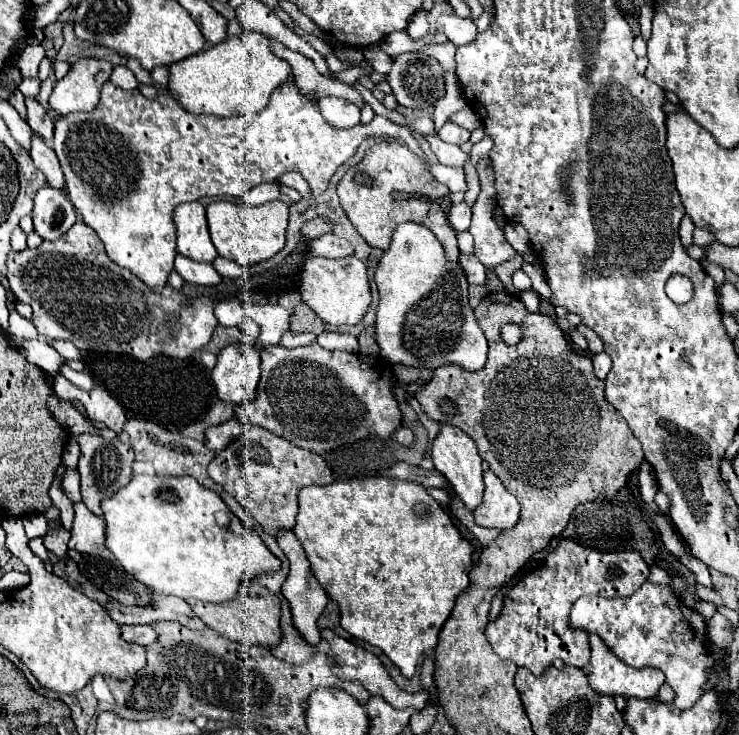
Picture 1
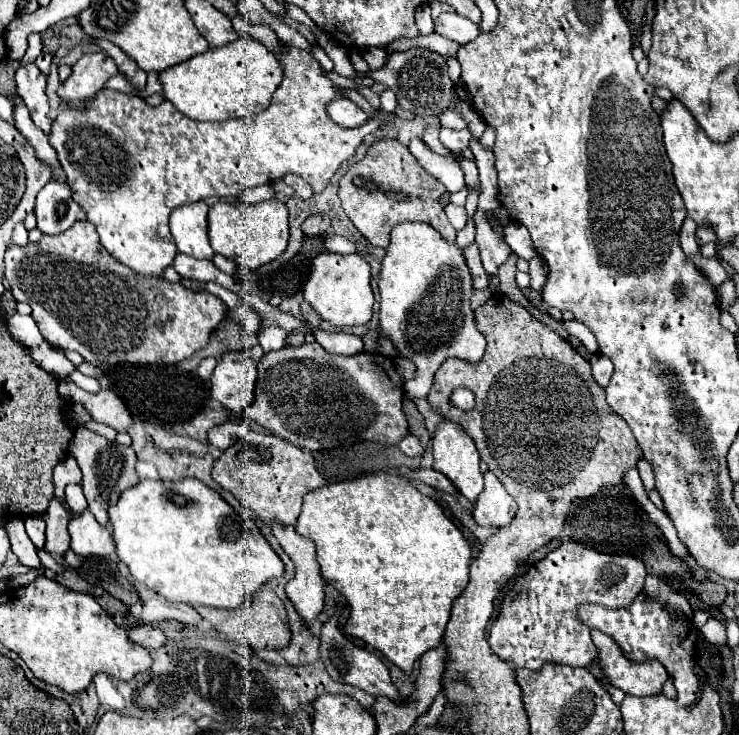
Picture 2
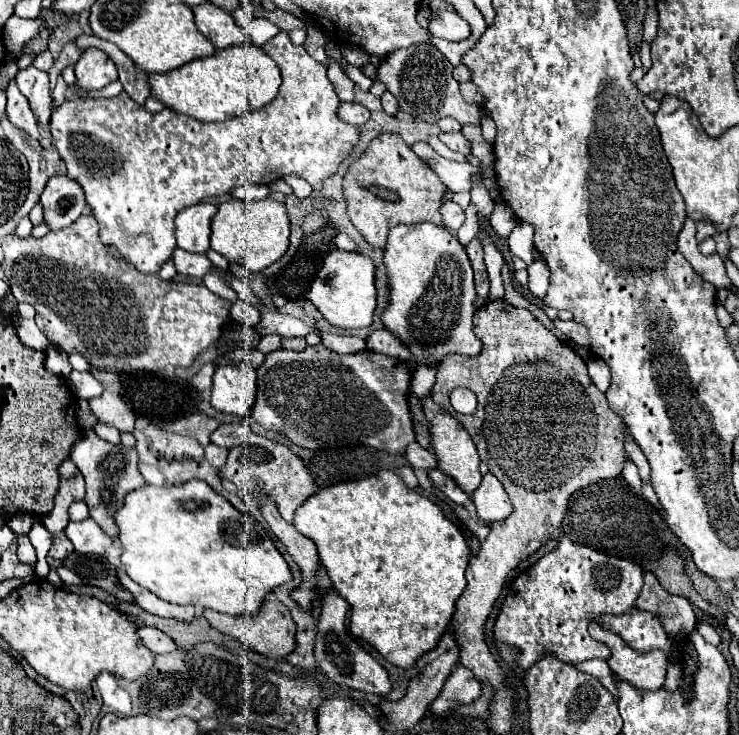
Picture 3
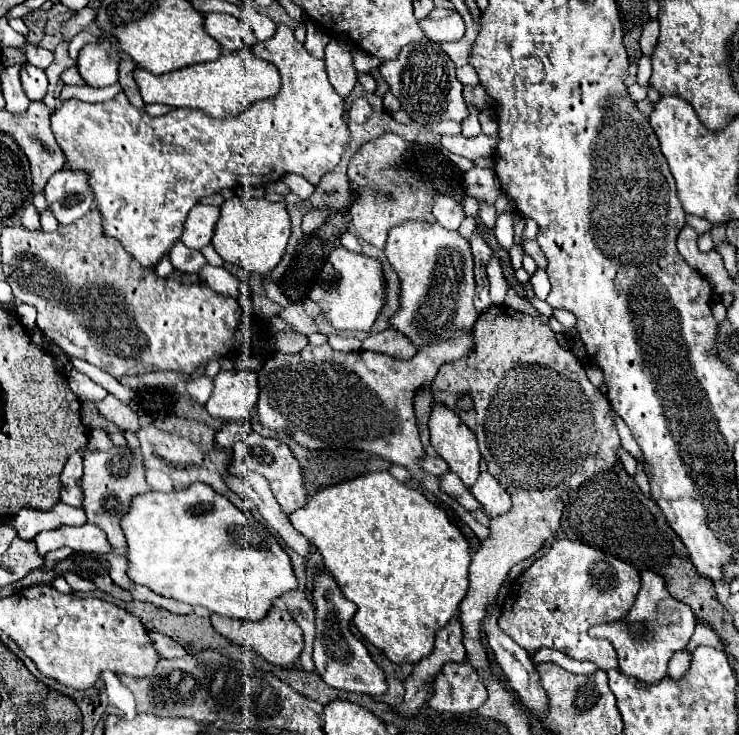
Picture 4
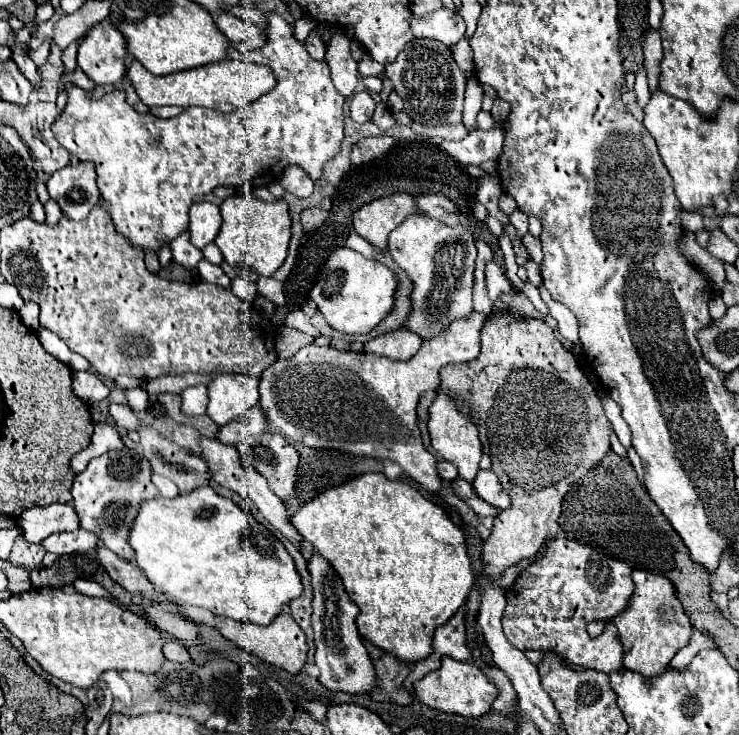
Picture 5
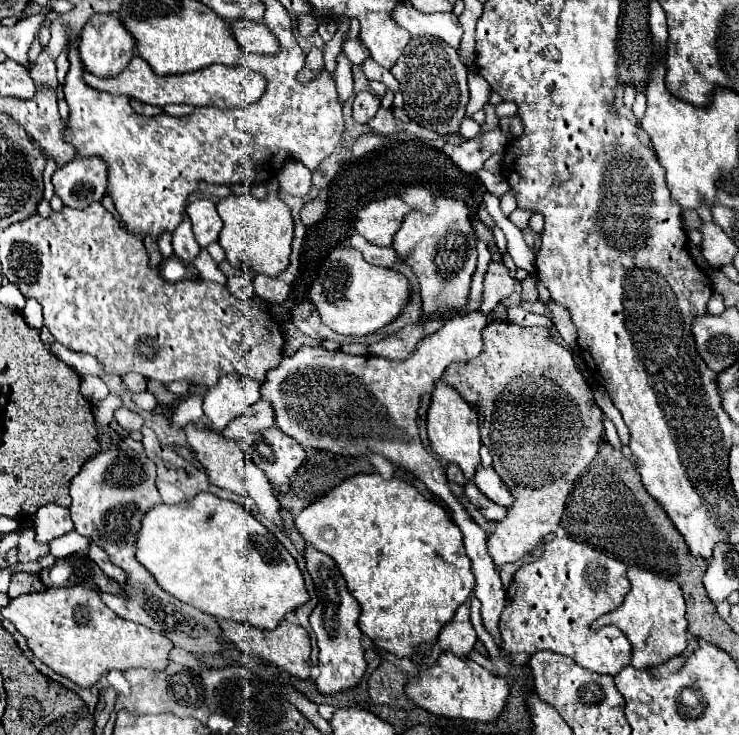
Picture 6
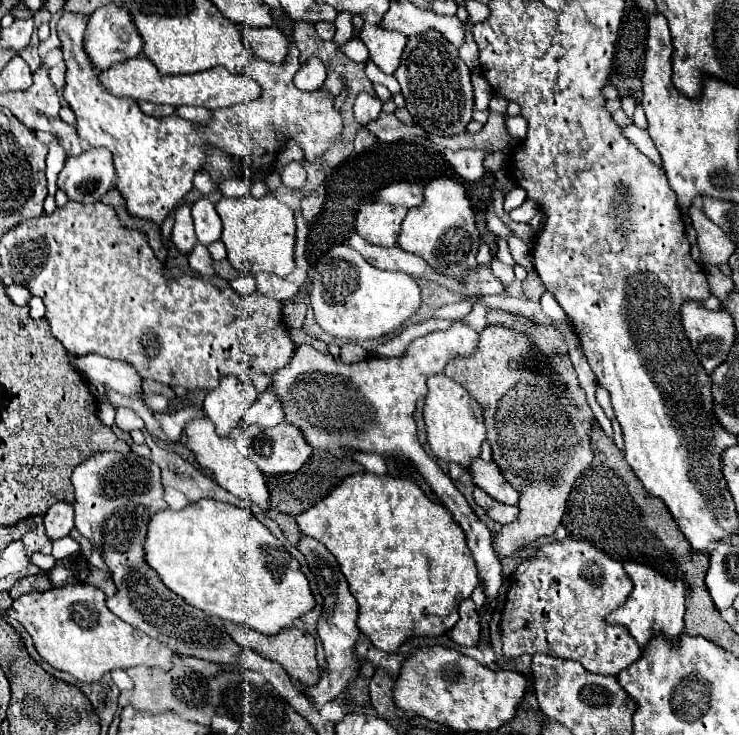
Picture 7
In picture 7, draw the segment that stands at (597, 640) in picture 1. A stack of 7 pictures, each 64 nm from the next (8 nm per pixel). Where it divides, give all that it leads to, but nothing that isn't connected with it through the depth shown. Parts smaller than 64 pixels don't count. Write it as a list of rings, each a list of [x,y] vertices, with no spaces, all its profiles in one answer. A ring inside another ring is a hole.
[[[634,562],[624,564],[624,570],[630,576],[630,580],[634,582],[634,590],[632,590],[630,598],[624,602],[624,606],[620,606],[616,612],[612,612],[608,616],[608,622],[626,626],[630,630],[630,634],[636,638],[636,642],[640,644],[640,648],[644,648],[656,632],[664,632],[672,640],[676,636],[680,636],[684,630],[682,618],[684,618],[684,610],[686,610],[684,608],[684,592],[686,592],[684,580],[668,578],[650,566],[642,566],[642,564],[634,564]]]

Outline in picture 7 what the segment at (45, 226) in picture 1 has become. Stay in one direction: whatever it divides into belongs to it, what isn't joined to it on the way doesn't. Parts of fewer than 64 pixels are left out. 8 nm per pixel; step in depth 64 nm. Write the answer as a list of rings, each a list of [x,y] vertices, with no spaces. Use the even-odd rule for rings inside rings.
[[[88,148],[80,156],[70,156],[58,176],[58,188],[66,190],[70,200],[90,204],[98,202],[116,180],[112,154],[106,148]]]

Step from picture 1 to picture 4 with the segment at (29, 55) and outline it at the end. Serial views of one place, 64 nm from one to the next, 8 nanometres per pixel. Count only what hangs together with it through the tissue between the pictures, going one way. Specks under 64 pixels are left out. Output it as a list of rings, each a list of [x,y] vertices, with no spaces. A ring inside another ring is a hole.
[[[24,62],[20,68],[20,78],[22,78],[24,90],[26,90],[30,100],[42,100],[44,98],[46,88],[48,88],[48,80],[46,80],[44,70],[32,66],[30,62]]]

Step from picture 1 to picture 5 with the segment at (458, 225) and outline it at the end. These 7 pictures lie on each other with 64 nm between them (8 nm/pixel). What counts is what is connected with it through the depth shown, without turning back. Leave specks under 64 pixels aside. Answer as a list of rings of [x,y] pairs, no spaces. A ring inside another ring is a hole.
[[[416,194],[416,206],[422,214],[440,218],[446,224],[456,224],[458,222],[456,206],[440,194]]]

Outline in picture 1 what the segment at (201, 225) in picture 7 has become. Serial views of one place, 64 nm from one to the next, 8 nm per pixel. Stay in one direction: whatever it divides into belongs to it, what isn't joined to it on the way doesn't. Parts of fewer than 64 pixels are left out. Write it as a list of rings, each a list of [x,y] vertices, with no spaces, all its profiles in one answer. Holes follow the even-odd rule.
[[[200,202],[180,204],[174,210],[176,226],[176,246],[182,256],[188,256],[196,262],[212,262],[218,252],[210,242],[206,226],[206,208]]]

